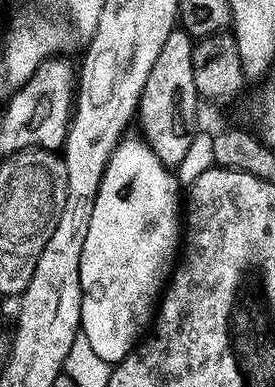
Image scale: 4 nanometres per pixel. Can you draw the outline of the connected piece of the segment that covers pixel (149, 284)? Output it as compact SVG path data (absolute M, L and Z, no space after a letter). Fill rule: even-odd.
M123 138L117 143L107 162L99 190L95 194L95 210L91 210L87 242L83 242L83 254L79 262L80 331L85 332L95 354L112 366L133 351L150 327L155 305L178 259L179 241L183 236L183 200L180 195L177 197L179 185L176 175L162 166L144 140L129 139Z

